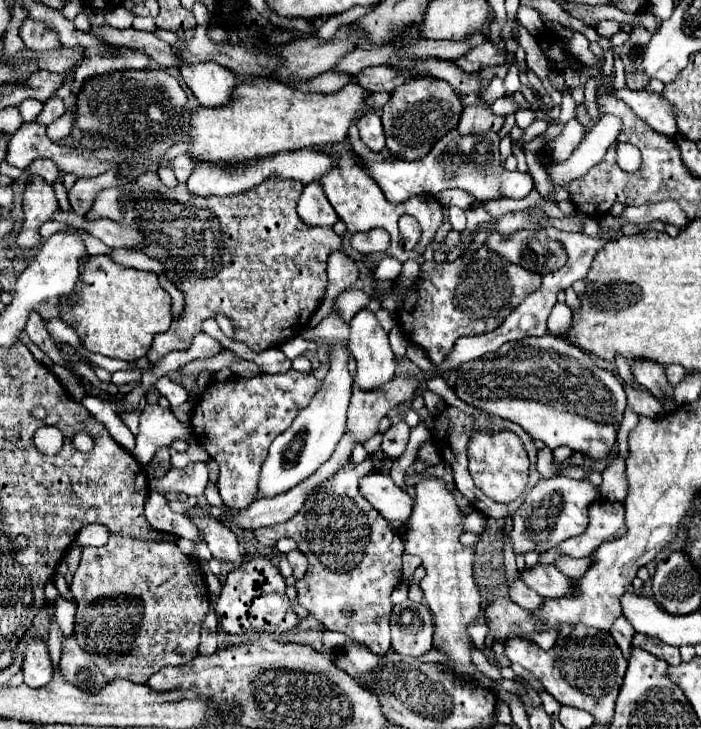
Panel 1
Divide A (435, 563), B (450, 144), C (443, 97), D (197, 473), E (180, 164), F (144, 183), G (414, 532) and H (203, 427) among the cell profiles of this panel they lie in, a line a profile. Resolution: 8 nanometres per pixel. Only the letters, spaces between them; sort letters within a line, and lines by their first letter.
A G
B
C
D
E
F
H

